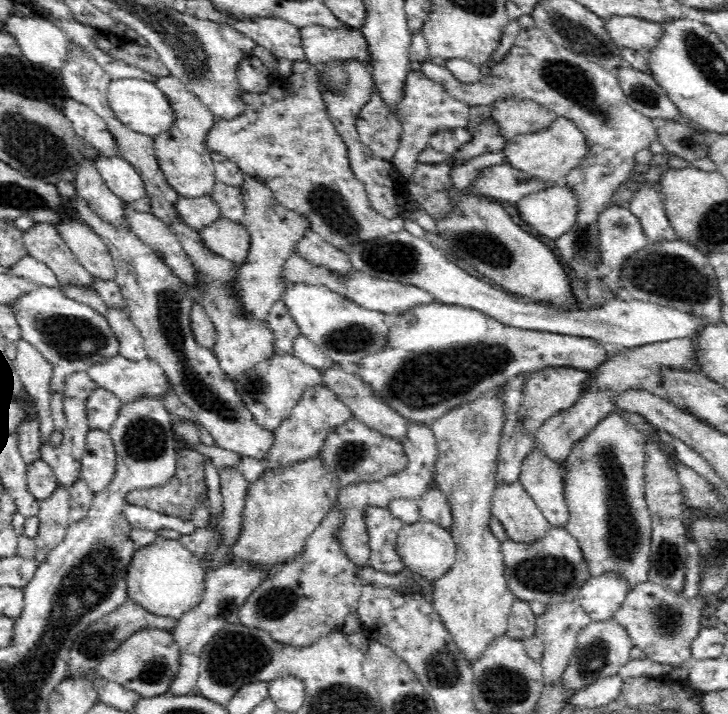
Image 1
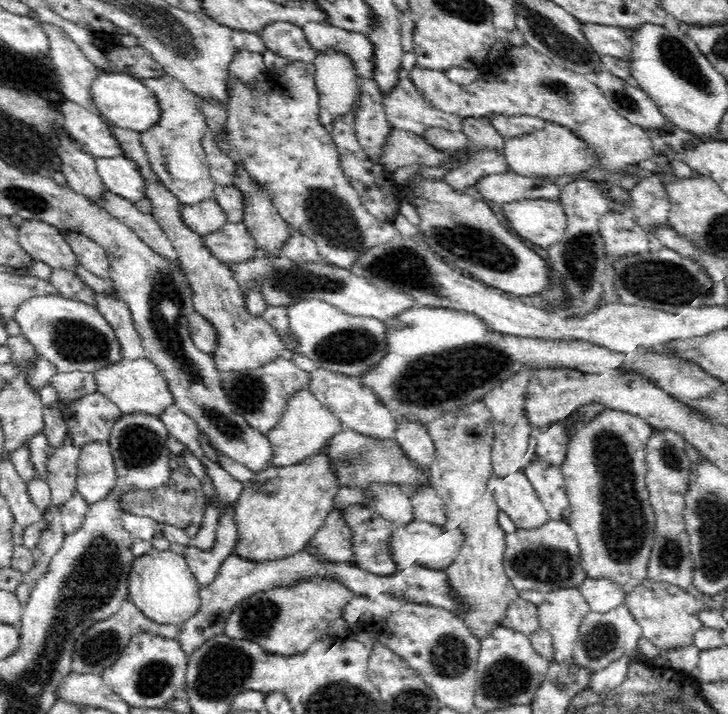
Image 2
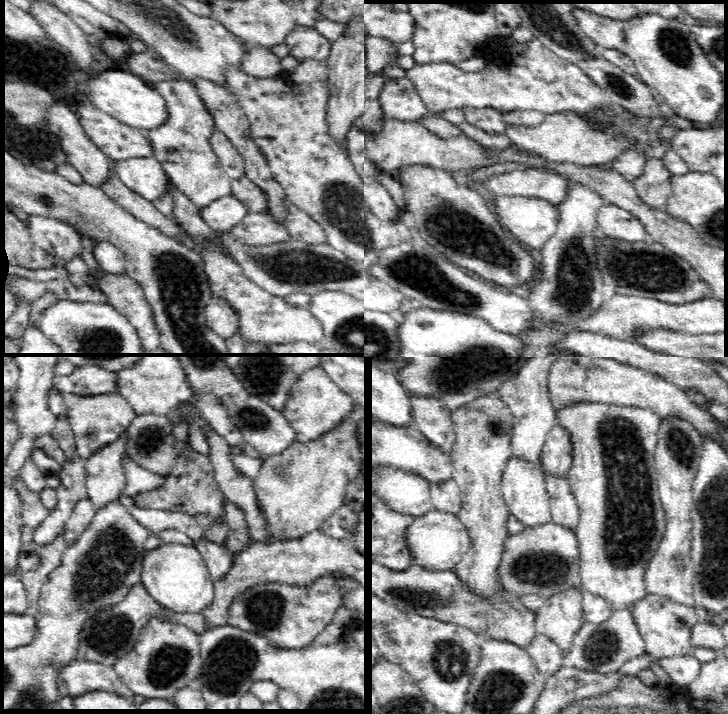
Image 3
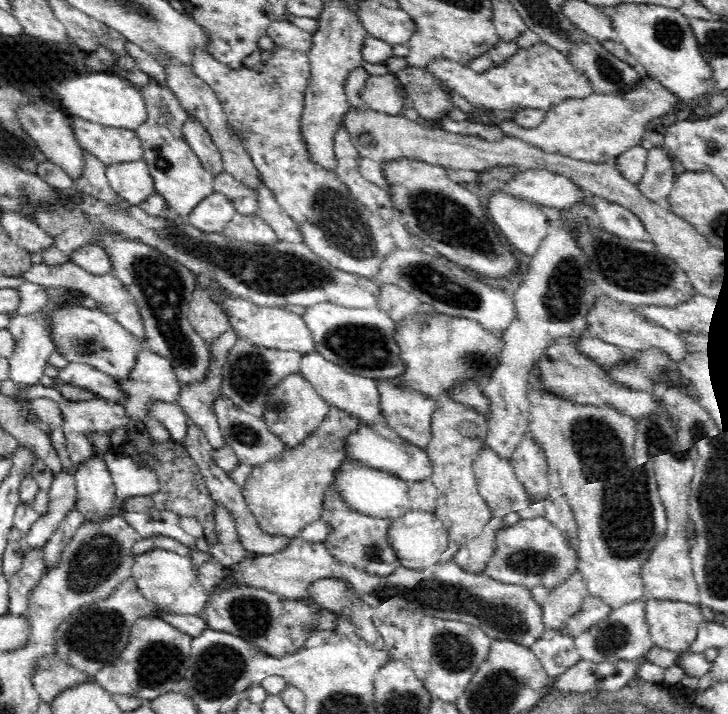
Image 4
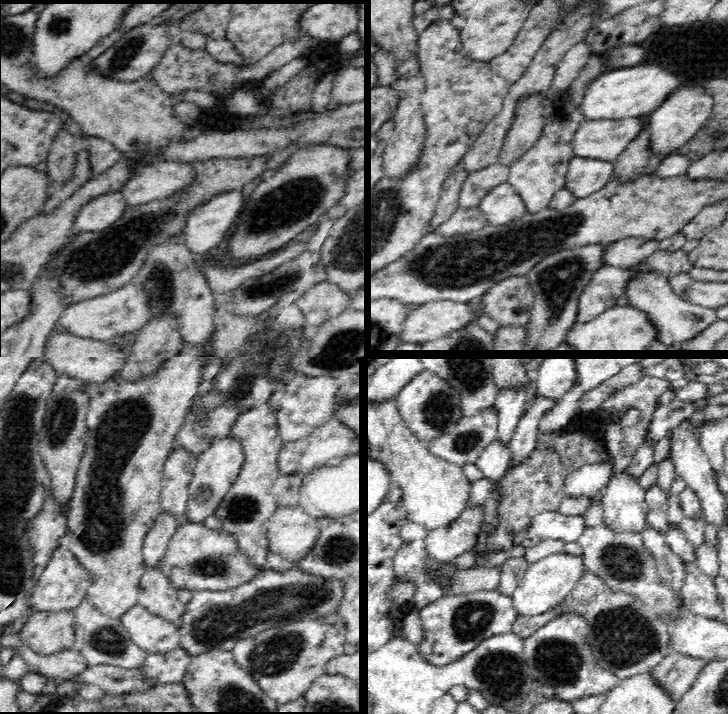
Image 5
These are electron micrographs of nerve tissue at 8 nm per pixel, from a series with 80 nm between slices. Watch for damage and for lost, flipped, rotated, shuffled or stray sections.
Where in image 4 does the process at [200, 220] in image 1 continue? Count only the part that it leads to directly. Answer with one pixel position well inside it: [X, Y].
[213, 215]

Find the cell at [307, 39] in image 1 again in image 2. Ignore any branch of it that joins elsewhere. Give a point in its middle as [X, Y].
[323, 36]

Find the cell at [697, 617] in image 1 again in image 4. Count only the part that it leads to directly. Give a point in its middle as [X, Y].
[675, 625]

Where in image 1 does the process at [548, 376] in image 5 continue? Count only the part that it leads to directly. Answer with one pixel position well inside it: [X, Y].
[130, 380]

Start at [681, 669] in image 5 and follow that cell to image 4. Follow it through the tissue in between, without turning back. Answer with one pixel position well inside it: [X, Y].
[50, 676]

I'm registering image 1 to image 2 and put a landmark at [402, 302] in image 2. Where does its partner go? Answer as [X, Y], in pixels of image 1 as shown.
[409, 297]

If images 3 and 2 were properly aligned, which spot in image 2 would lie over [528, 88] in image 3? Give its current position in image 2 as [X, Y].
[525, 94]

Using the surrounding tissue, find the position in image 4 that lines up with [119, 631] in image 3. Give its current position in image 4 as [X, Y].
[104, 634]

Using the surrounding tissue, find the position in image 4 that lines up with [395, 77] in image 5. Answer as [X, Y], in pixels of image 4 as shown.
[335, 94]

